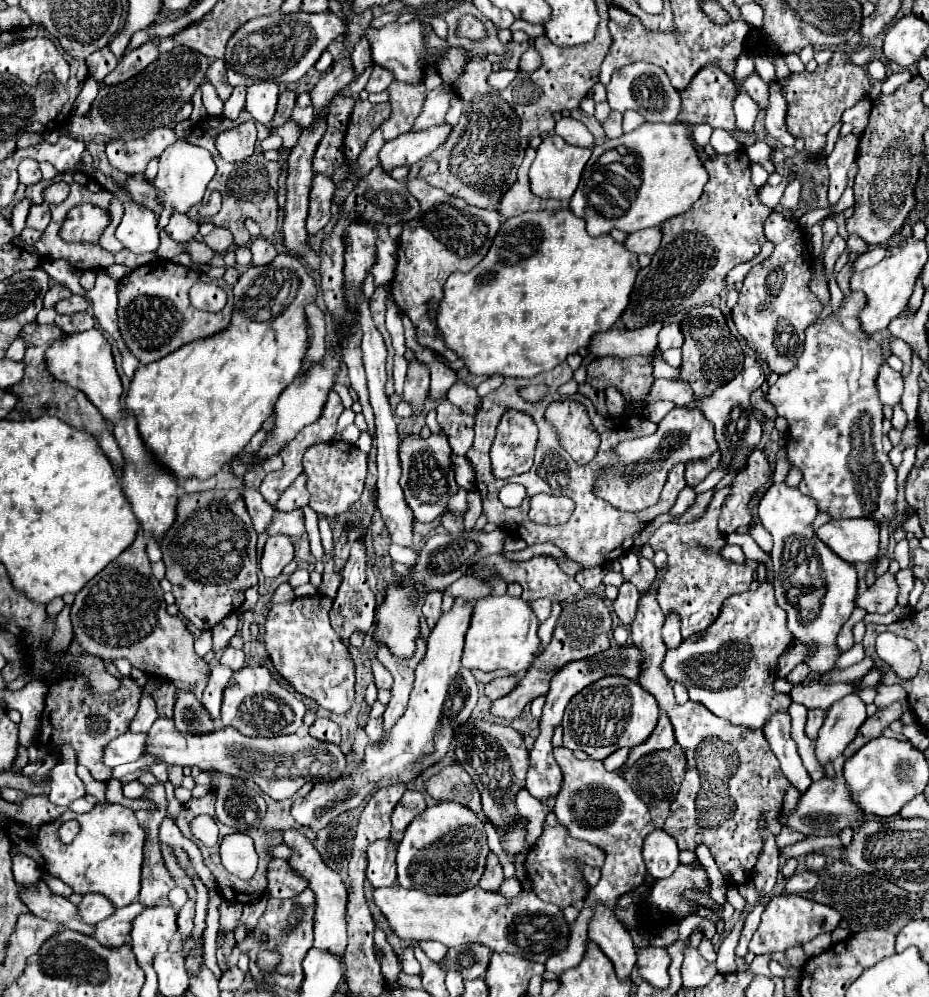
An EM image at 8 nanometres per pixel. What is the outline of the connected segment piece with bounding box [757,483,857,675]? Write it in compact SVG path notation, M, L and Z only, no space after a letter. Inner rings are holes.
M773 483L763 499L759 501L757 507L759 519L763 523L763 527L773 535L773 551L771 551L771 575L773 575L773 587L775 587L775 599L779 603L779 607L783 607L787 611L787 627L793 633L795 639L801 641L813 641L817 645L817 651L811 655L811 659L807 661L807 667L813 673L827 673L835 667L835 659L841 655L841 651L835 645L835 637L839 633L839 629L843 627L843 623L851 617L853 609L855 609L855 597L857 597L857 571L851 563L845 563L841 557L833 555L829 551L829 547L825 547L825 543L821 543L821 539L817 539L815 531L813 531L813 521L817 517L817 501L809 499L805 495L801 495L799 489L787 487L785 483Z

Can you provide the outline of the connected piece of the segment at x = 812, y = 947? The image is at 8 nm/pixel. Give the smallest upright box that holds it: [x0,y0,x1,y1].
[803,935,831,957]

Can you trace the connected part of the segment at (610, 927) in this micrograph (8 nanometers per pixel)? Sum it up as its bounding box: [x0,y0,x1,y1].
[589,905,637,981]

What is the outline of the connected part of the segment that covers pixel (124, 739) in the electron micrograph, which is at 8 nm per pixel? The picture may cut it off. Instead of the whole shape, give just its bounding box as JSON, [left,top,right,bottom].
[103,731,147,767]

